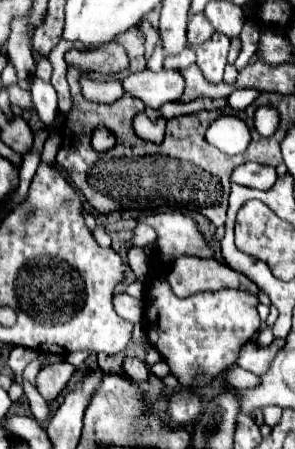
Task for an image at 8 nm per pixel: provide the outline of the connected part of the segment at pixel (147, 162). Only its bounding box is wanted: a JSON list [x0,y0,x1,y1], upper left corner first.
[56,66,238,226]

